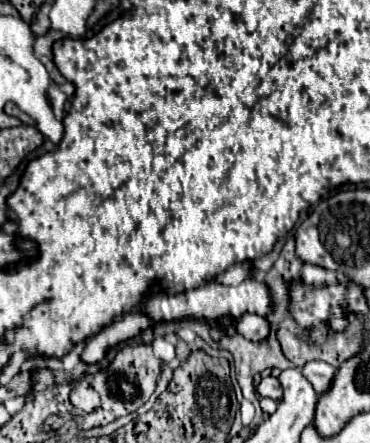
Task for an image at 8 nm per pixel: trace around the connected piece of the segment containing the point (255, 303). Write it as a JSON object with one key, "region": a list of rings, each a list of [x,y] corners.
{"region":[[[246,278],[242,284],[238,286],[224,286],[218,282],[208,282],[200,288],[194,290],[186,290],[180,294],[156,294],[150,296],[144,302],[144,312],[150,314],[150,318],[154,318],[156,322],[164,322],[164,320],[220,320],[222,316],[240,316],[244,312],[250,314],[258,314],[258,316],[268,316],[270,314],[270,290],[262,280],[254,280],[254,278]]]}

